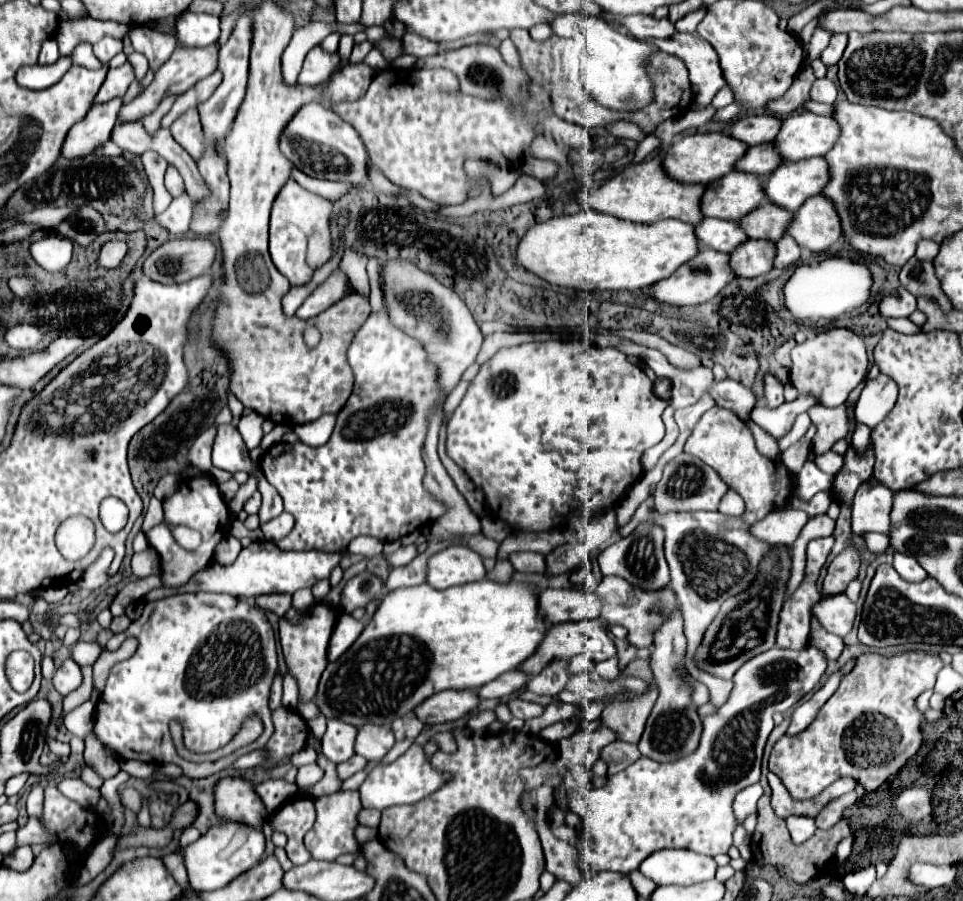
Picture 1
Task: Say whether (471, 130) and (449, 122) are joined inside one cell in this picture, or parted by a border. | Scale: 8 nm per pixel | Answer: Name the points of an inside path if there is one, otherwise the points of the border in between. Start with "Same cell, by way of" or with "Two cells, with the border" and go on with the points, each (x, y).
Same cell, by way of (460, 134)

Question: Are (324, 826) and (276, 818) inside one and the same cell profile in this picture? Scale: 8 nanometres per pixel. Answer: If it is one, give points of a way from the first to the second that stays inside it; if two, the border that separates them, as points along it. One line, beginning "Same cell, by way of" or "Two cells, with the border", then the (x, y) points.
Two cells, with the border (312, 858), (311, 852), (306, 848), (306, 845), (304, 844), (304, 838), (305, 835), (311, 830), (311, 827), (313, 827), (316, 821), (314, 799)

